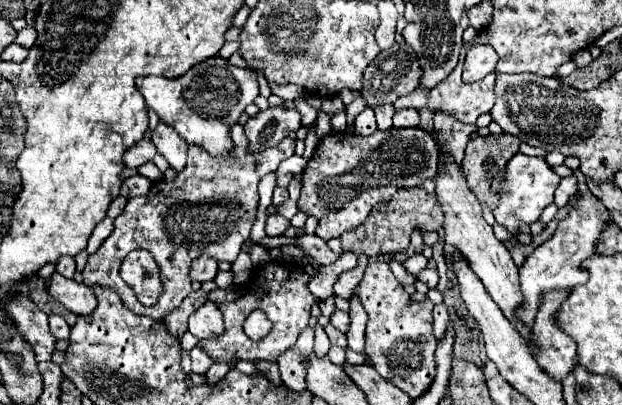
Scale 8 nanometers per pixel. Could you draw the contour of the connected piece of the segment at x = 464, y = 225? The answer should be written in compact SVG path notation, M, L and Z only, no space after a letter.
M447 160L445 168L439 168L435 180L437 180L435 194L437 194L437 200L441 202L443 214L445 214L445 224L443 224L443 228L445 228L445 242L449 246L455 246L457 250L461 250L461 254L467 258L471 270L485 284L485 288L491 294L491 298L499 304L499 308L503 310L503 314L515 324L517 332L529 342L531 340L531 330L525 328L523 324L517 324L515 316L513 316L513 310L521 304L521 290L519 290L517 266L513 264L511 254L495 238L491 226L483 220L481 204L471 194L471 190L465 186L465 176L463 176L463 172L461 172L459 166L455 166L451 160Z

